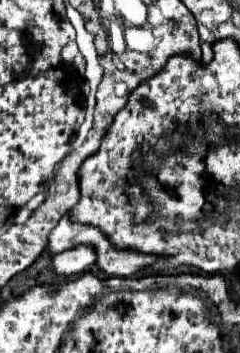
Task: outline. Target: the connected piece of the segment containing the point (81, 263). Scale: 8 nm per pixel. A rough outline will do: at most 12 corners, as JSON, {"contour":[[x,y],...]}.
{"contour":[[87,246],[51,260],[59,278],[79,276],[95,262]]}

